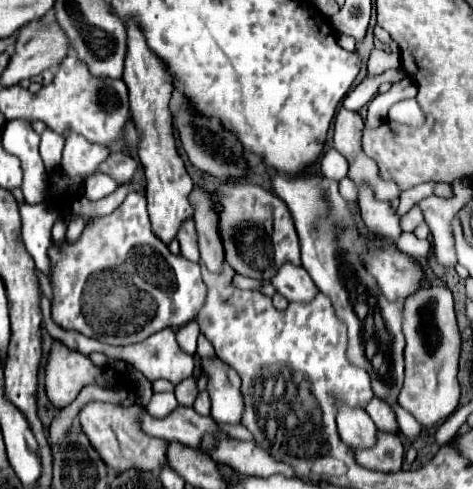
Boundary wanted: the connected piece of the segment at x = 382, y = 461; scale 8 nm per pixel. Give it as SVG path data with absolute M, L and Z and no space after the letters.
M378 431L376 443L366 449L352 449L354 459L358 465L374 471L400 471L404 459L404 447L396 433Z

